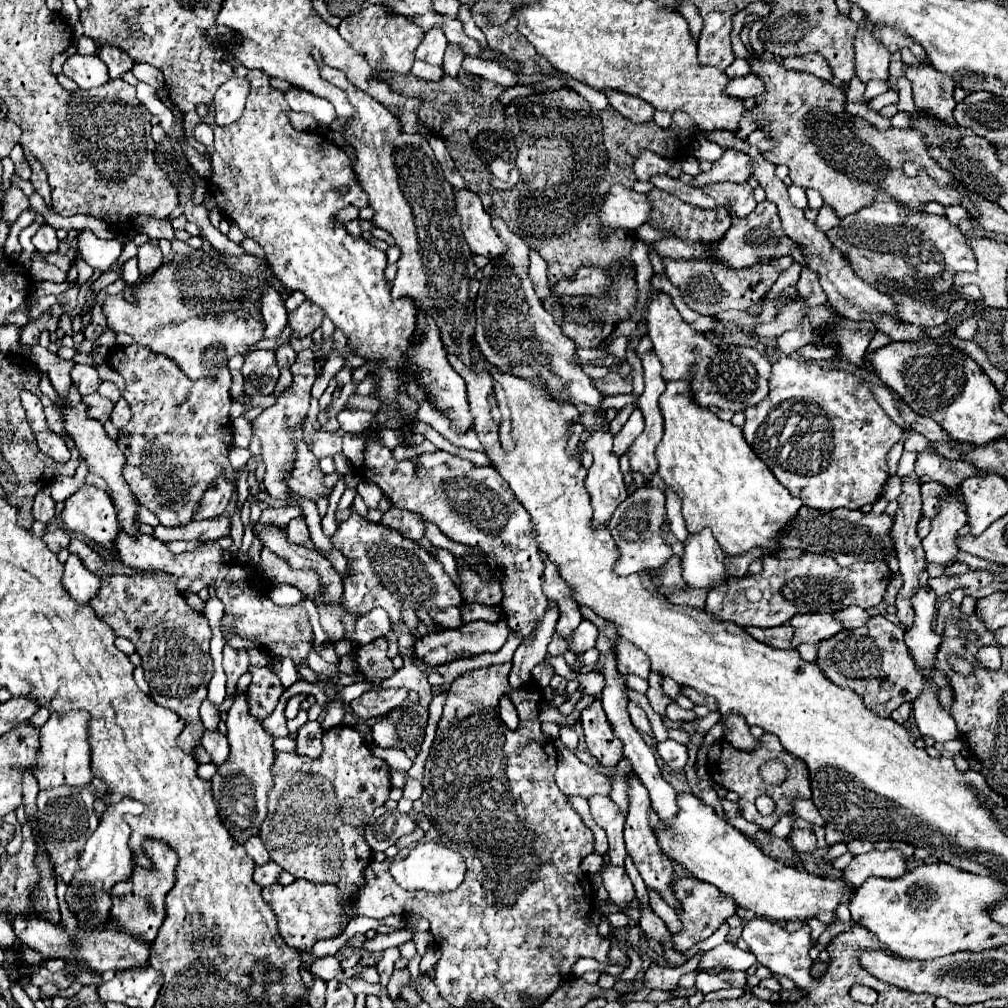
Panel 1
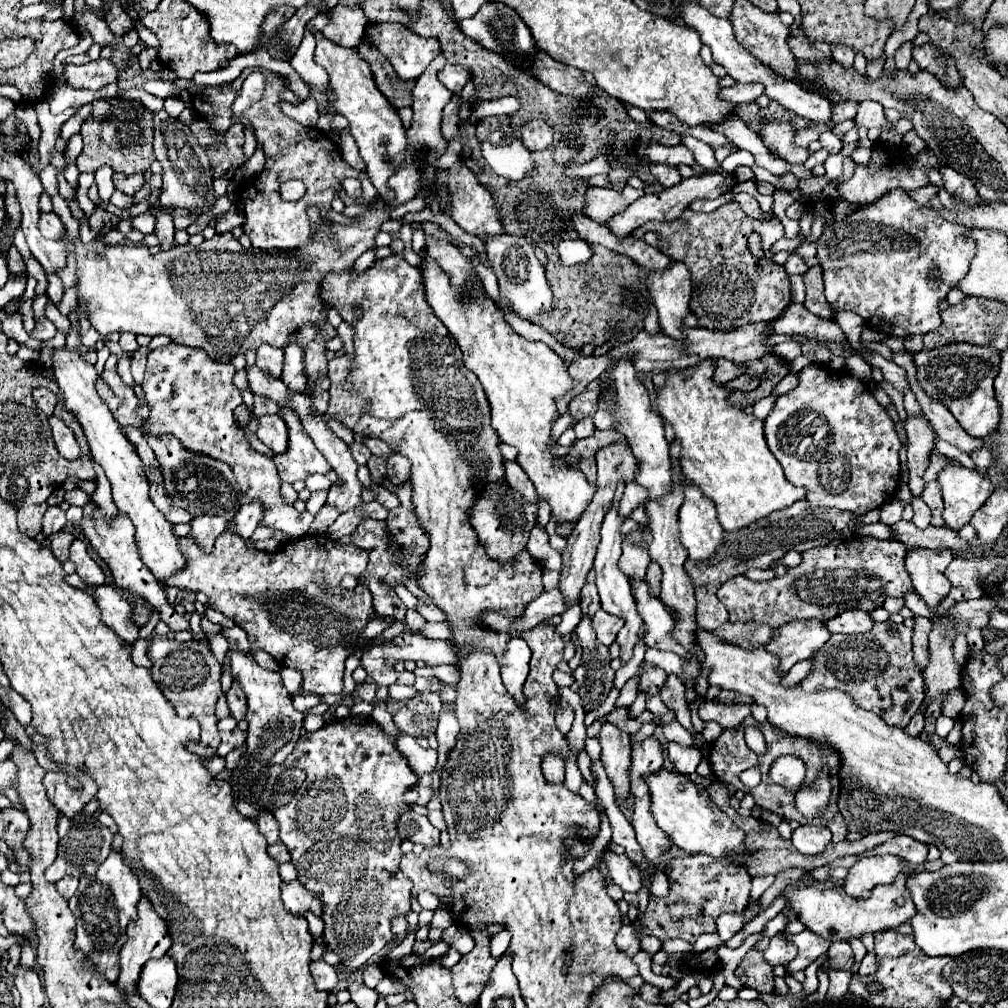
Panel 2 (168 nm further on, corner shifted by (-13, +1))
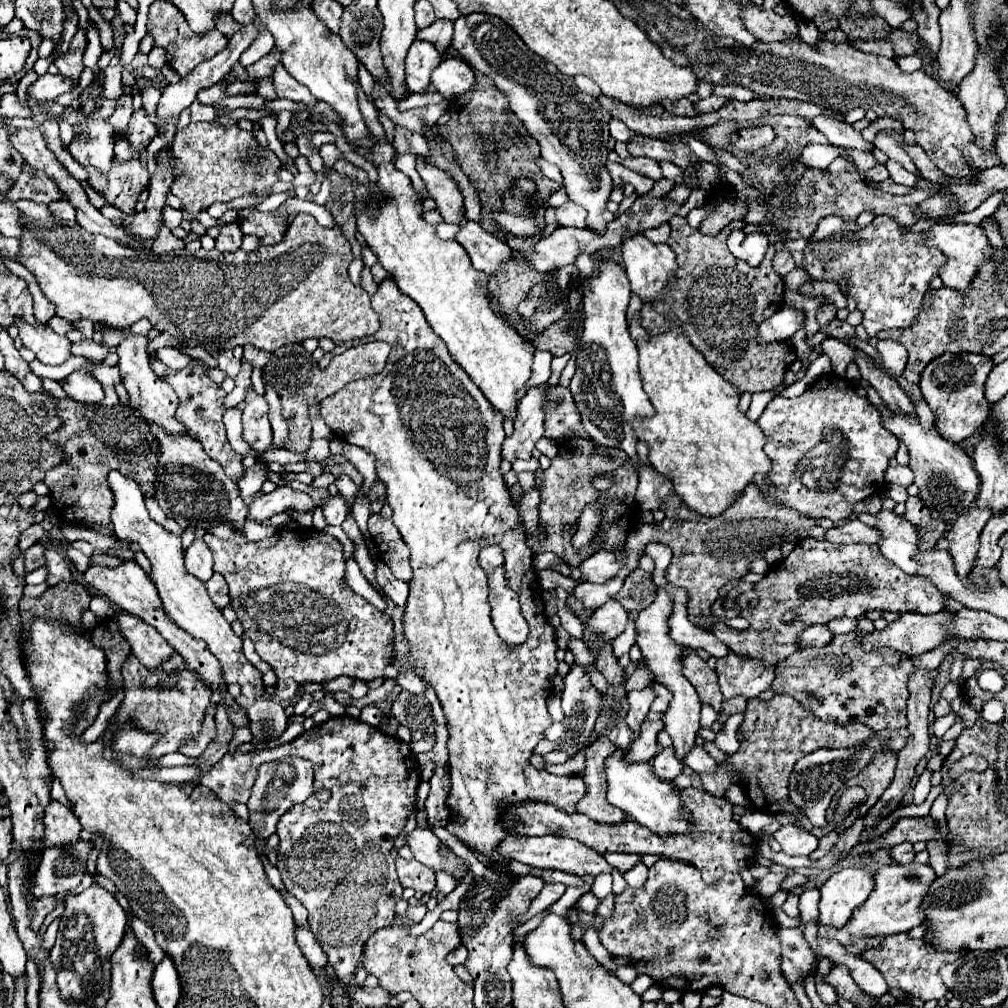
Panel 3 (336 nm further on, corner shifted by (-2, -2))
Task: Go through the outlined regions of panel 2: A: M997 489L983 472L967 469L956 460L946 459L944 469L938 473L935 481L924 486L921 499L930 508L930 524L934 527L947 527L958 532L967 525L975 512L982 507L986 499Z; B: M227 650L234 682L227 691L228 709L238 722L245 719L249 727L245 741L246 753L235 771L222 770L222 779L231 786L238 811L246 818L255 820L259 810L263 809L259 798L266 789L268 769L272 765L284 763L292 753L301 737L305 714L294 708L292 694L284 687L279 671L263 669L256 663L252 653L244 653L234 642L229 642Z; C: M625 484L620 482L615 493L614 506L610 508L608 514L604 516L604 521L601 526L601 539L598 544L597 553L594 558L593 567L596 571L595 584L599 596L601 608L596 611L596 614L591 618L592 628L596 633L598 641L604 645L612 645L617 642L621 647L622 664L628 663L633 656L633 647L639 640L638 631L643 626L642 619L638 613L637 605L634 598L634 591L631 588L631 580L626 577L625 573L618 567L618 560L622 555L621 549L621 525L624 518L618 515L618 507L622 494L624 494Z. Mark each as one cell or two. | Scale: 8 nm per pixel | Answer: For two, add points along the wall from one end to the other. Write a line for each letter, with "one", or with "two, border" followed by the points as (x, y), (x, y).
A: two, border (936, 480), (941, 492), (943, 503), (942, 518), (946, 526)
B: two, border (234, 683), (236, 682), (239, 685), (246, 699), (245, 718)
C: two, border (601, 608), (619, 616), (624, 621), (617, 633), (616, 641)

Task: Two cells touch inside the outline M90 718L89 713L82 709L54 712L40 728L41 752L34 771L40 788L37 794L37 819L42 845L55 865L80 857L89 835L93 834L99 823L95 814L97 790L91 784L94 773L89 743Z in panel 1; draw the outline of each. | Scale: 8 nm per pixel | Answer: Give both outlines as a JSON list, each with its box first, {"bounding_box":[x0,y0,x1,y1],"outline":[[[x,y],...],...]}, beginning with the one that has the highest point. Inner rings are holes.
[{"bounding_box":[34,709,92,790],"outline":[[[73,709],[67,712],[54,712],[40,728],[41,752],[35,764],[34,778],[39,788],[50,790],[67,785],[72,788],[86,786],[92,782],[91,747],[89,743],[89,721],[91,716],[86,710]]]},{"bounding_box":[37,784,99,865],"outline":[[[93,784],[76,787],[57,786],[50,790],[39,789],[37,794],[38,827],[42,836],[42,845],[50,861],[61,865],[69,858],[80,857],[90,834],[97,829],[99,818],[95,814],[97,790]]]}]

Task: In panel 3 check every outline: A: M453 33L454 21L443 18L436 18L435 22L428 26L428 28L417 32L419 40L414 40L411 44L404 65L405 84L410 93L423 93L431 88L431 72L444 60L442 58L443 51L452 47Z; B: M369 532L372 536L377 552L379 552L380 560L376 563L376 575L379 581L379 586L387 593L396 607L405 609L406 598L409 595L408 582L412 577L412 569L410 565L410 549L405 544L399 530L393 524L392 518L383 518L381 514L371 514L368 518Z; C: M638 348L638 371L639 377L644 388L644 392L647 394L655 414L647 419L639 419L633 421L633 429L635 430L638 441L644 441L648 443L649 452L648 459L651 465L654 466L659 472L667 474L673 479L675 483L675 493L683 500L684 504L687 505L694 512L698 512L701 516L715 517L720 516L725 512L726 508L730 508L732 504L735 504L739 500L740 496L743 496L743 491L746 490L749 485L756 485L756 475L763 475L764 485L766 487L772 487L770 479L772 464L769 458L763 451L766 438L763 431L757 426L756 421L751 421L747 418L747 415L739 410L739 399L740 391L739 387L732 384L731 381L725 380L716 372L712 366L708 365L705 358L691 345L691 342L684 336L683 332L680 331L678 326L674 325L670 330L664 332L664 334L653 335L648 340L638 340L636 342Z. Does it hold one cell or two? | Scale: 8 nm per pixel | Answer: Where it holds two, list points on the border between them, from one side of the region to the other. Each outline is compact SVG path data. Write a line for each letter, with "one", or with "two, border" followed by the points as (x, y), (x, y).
A: two, border (419, 40), (425, 39), (441, 53)
B: two, border (378, 560), (397, 578), (407, 582)
C: one

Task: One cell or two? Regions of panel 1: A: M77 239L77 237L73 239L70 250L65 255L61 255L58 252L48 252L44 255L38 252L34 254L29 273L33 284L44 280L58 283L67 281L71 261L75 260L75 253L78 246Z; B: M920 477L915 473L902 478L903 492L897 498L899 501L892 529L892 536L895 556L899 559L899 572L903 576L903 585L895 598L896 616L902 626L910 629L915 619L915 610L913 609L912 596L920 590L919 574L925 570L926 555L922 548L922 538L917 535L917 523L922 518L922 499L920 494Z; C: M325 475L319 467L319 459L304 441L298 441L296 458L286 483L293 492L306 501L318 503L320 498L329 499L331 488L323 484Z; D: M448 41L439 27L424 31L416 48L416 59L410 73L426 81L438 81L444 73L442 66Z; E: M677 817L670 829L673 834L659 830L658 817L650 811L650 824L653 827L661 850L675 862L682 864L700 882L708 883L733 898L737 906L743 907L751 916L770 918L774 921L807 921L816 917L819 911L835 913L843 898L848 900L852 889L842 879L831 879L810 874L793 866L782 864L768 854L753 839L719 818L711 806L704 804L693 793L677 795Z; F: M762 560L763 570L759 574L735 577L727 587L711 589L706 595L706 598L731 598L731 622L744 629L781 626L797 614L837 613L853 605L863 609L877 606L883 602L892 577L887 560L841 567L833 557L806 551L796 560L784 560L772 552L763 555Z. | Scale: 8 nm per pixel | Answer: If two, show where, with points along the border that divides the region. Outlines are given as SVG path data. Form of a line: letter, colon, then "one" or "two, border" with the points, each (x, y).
A: two, border (44, 255), (43, 258), (46, 261), (67, 272)
B: one
C: one
D: two, border (416, 59), (420, 58), (440, 66)
E: one
F: one

